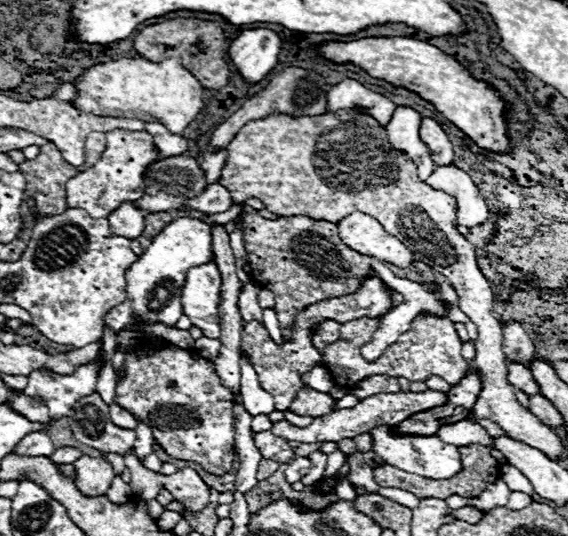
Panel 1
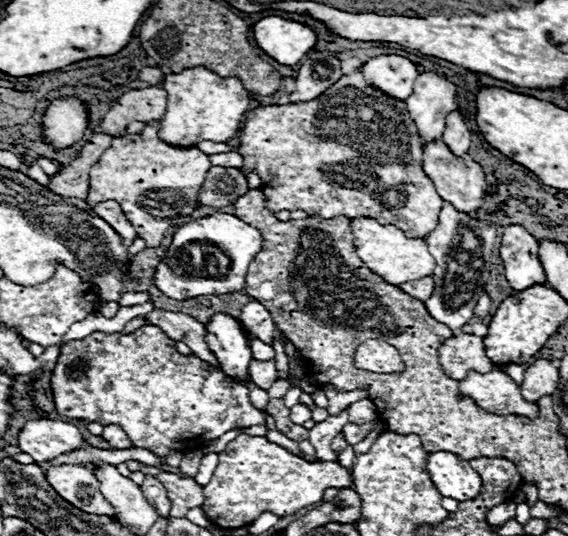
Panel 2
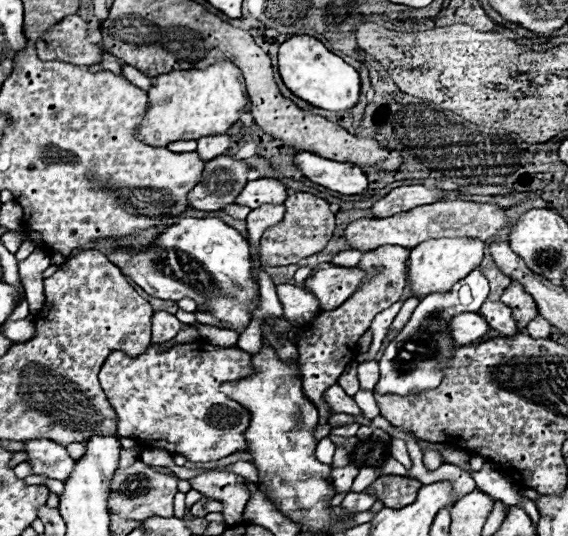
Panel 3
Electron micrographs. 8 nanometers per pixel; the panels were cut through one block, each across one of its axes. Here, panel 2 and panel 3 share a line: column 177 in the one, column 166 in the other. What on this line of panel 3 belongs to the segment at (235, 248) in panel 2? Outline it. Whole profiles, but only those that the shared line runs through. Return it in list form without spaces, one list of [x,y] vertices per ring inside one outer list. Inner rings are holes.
[[[182,218],[160,234],[146,252],[118,252],[110,256],[110,262],[120,266],[126,276],[132,276],[134,282],[154,298],[192,298],[198,308],[206,308],[224,328],[232,328],[238,334],[250,324],[258,296],[258,284],[252,278],[250,248],[246,238],[220,218]]]

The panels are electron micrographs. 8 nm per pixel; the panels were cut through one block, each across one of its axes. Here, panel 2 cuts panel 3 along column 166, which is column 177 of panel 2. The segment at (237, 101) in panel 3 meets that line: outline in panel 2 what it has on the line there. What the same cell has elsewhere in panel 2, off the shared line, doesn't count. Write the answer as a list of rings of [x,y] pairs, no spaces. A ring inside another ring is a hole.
[[[196,66],[178,74],[166,74],[160,86],[168,92],[166,112],[160,118],[160,140],[176,146],[192,146],[202,140],[226,142],[236,136],[250,106],[250,92],[242,88],[238,78],[220,78],[218,74]]]

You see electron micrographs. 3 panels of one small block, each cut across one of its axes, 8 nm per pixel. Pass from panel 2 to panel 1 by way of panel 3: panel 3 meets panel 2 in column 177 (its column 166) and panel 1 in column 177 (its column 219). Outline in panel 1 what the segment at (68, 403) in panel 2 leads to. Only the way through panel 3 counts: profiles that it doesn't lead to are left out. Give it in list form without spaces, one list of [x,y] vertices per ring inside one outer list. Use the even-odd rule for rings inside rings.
[[[138,344],[126,352],[124,376],[116,384],[114,402],[144,422],[152,430],[154,444],[168,456],[196,462],[218,476],[232,468],[236,436],[234,392],[222,384],[212,360],[172,344],[156,350]]]

